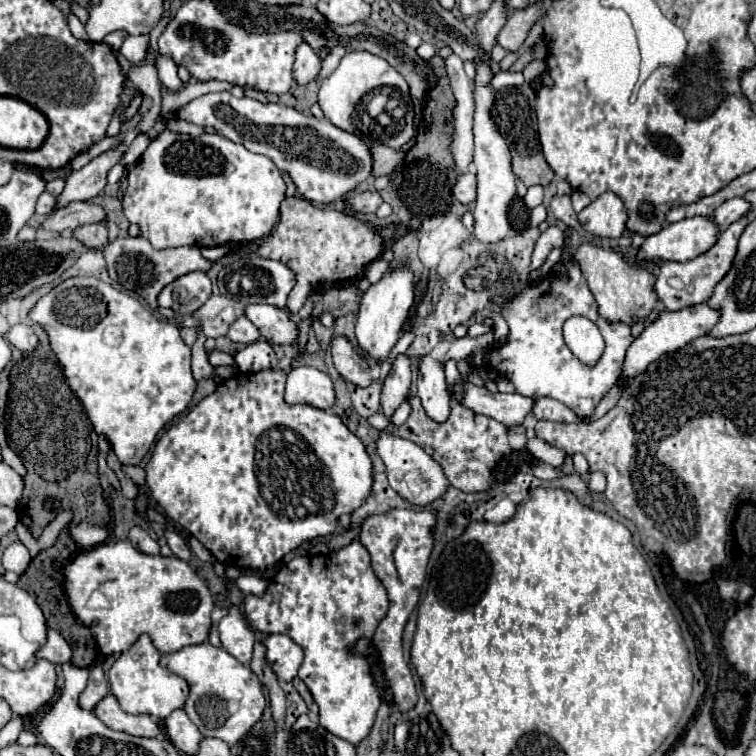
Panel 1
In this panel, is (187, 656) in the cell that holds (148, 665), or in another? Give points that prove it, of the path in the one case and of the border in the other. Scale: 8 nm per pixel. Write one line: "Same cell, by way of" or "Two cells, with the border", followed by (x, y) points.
Two cells, with the border (161, 655), (159, 664), (178, 675), (178, 677), (181, 677), (186, 681), (187, 688), (189, 688), (189, 693), (185, 702), (183, 702), (182, 708)

